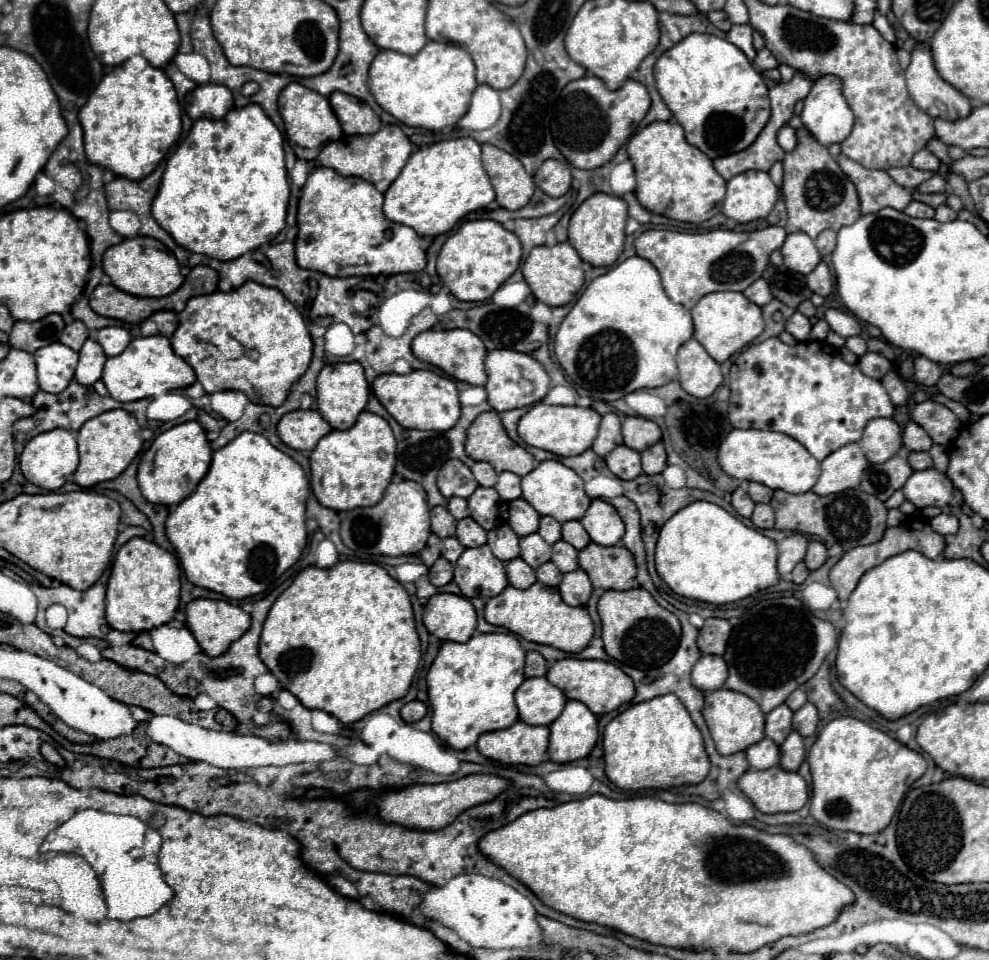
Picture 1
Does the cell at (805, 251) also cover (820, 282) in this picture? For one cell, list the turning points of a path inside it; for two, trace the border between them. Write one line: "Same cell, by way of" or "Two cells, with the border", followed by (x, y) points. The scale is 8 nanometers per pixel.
Two cells, with the border (806, 276), (808, 276), (818, 266), (818, 263), (820, 263), (820, 261), (823, 258)

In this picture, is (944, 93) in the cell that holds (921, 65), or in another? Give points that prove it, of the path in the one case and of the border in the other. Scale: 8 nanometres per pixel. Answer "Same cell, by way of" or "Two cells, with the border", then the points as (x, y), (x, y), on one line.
Same cell, by way of (927, 84)

